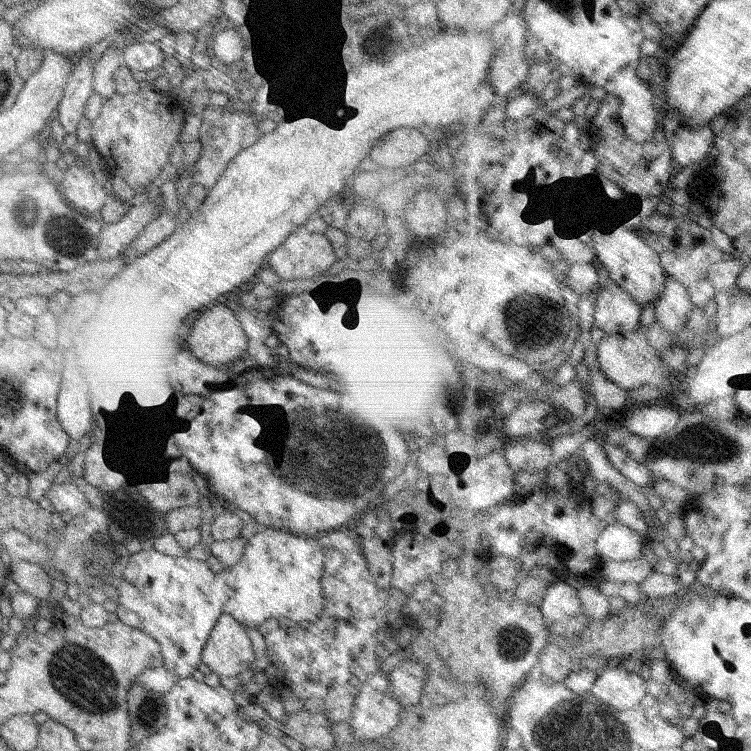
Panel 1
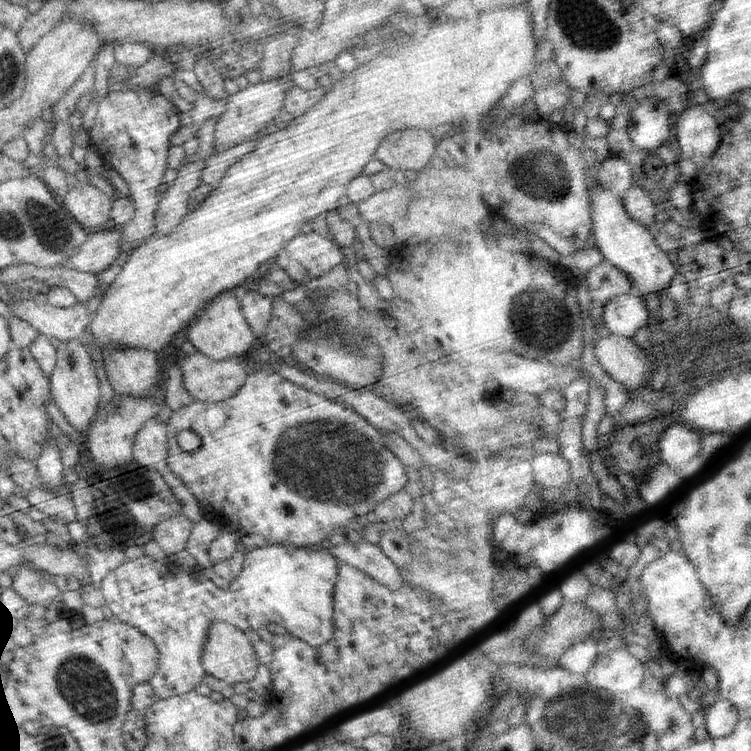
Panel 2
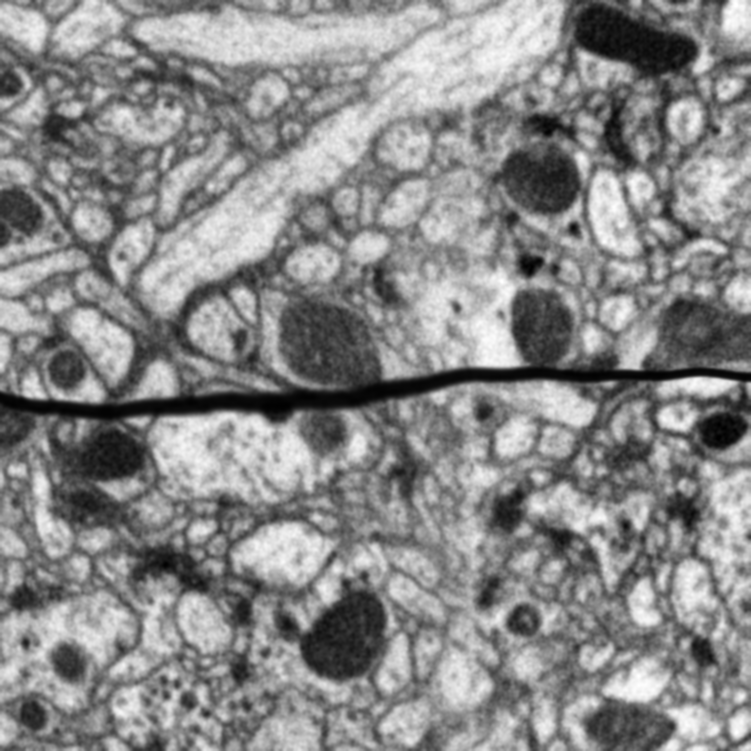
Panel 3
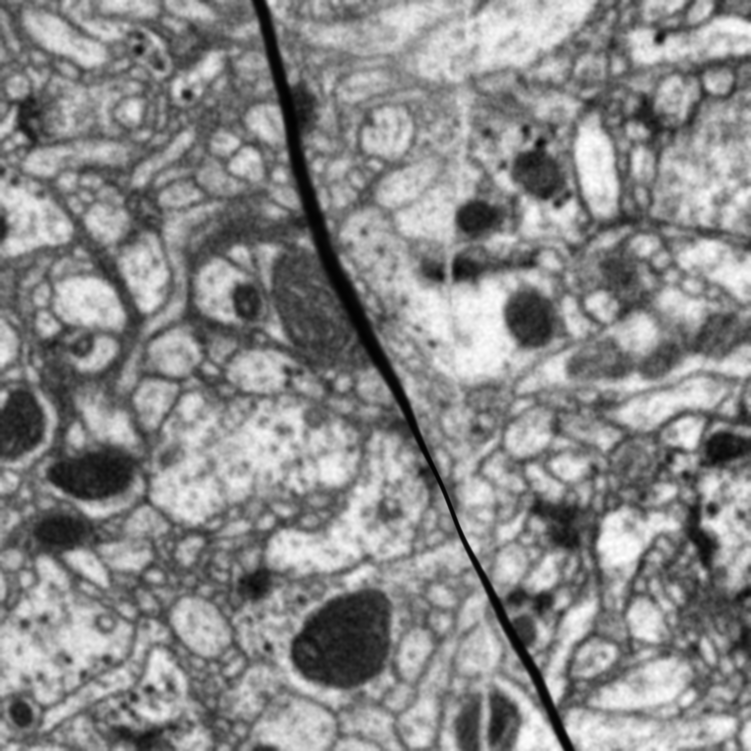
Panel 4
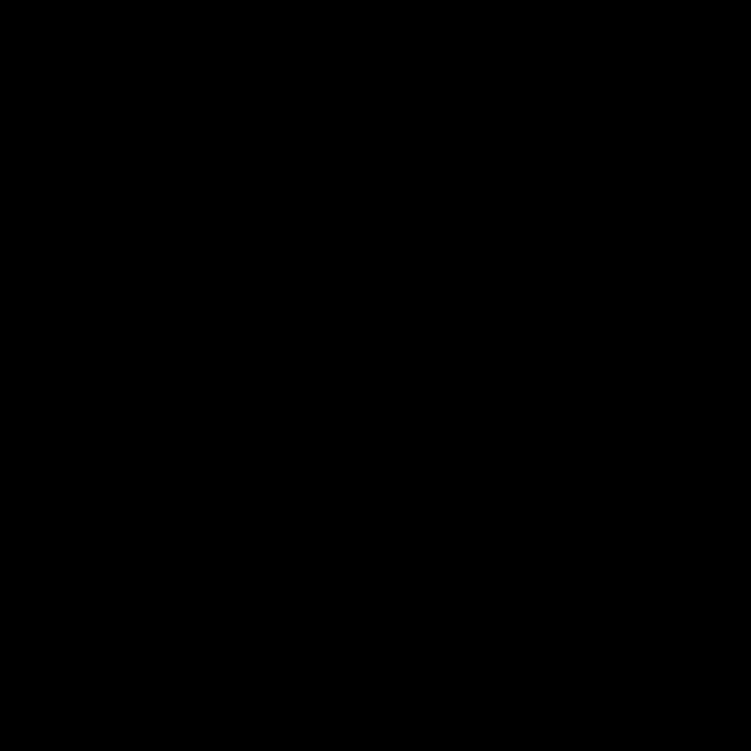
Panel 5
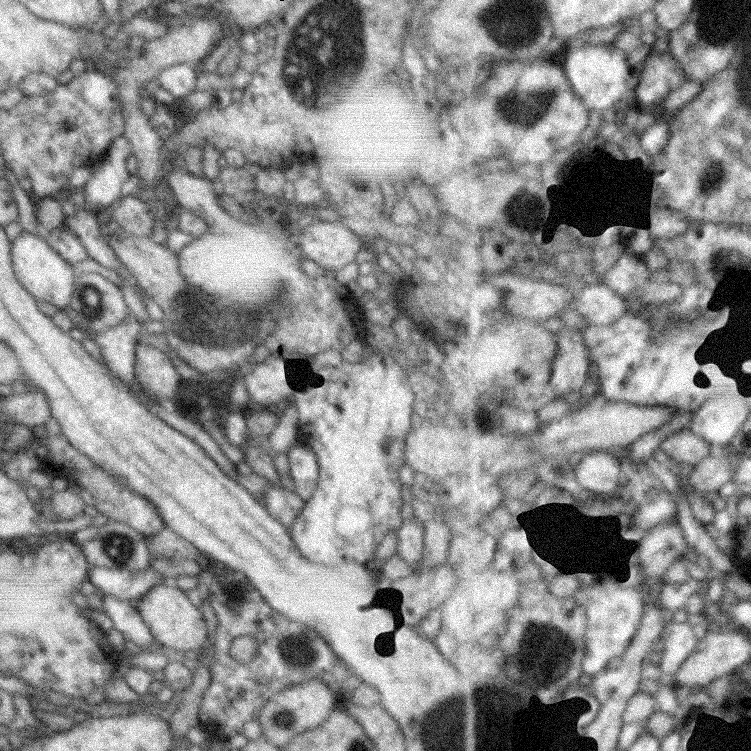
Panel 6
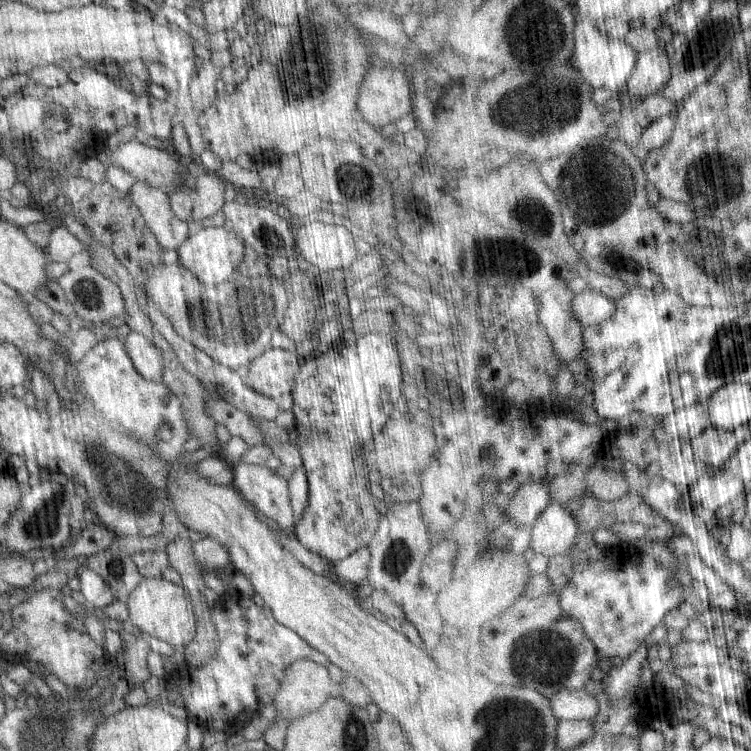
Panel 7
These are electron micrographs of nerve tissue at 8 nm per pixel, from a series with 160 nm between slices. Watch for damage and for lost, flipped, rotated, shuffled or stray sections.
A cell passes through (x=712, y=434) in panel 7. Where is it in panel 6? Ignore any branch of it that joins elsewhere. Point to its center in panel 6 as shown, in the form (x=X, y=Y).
(x=686, y=447)

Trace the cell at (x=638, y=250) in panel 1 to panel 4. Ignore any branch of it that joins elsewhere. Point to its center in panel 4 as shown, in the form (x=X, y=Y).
(x=596, y=155)

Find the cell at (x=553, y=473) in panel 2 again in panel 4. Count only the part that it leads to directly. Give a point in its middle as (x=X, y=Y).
(x=571, y=467)

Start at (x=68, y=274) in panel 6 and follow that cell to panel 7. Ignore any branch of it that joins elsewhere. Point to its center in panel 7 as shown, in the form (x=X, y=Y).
(x=13, y=260)

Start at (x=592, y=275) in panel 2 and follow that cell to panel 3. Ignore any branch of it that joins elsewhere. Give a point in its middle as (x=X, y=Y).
(x=619, y=276)

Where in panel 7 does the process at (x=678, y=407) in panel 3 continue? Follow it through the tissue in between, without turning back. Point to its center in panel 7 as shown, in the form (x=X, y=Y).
(x=735, y=406)

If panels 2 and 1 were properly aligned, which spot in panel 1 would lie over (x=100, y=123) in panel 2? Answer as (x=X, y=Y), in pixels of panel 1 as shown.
(x=98, y=121)

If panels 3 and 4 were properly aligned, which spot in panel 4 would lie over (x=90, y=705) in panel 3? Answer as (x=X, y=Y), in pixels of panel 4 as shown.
(x=93, y=712)

